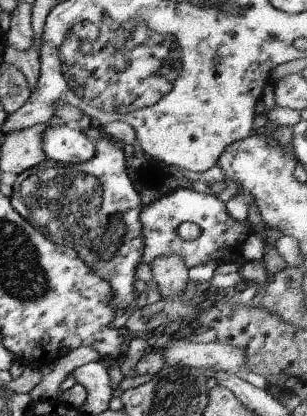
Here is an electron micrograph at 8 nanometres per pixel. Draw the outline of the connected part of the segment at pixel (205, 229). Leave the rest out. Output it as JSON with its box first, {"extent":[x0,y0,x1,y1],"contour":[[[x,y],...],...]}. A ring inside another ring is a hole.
{"extent":[139,189,280,270],"contour":[[[177,189],[145,208],[143,206],[139,220],[143,231],[143,263],[149,264],[154,258],[176,254],[183,259],[188,270],[209,259],[213,260],[215,266],[230,262],[231,251],[236,252],[236,256],[240,256],[242,260],[261,261],[264,256],[264,239],[273,246],[280,237],[277,231],[266,226],[262,234],[255,233],[248,222],[240,224],[232,219],[227,214],[224,203],[216,198],[216,194],[199,194],[192,189]],[[183,222],[198,226],[200,236],[196,240],[185,242],[178,237],[176,229]]]}

